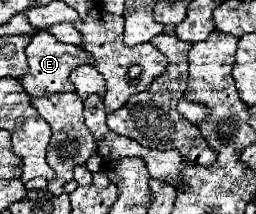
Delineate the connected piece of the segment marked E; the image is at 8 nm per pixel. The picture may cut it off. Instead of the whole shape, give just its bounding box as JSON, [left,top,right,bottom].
[21,31,91,97]

